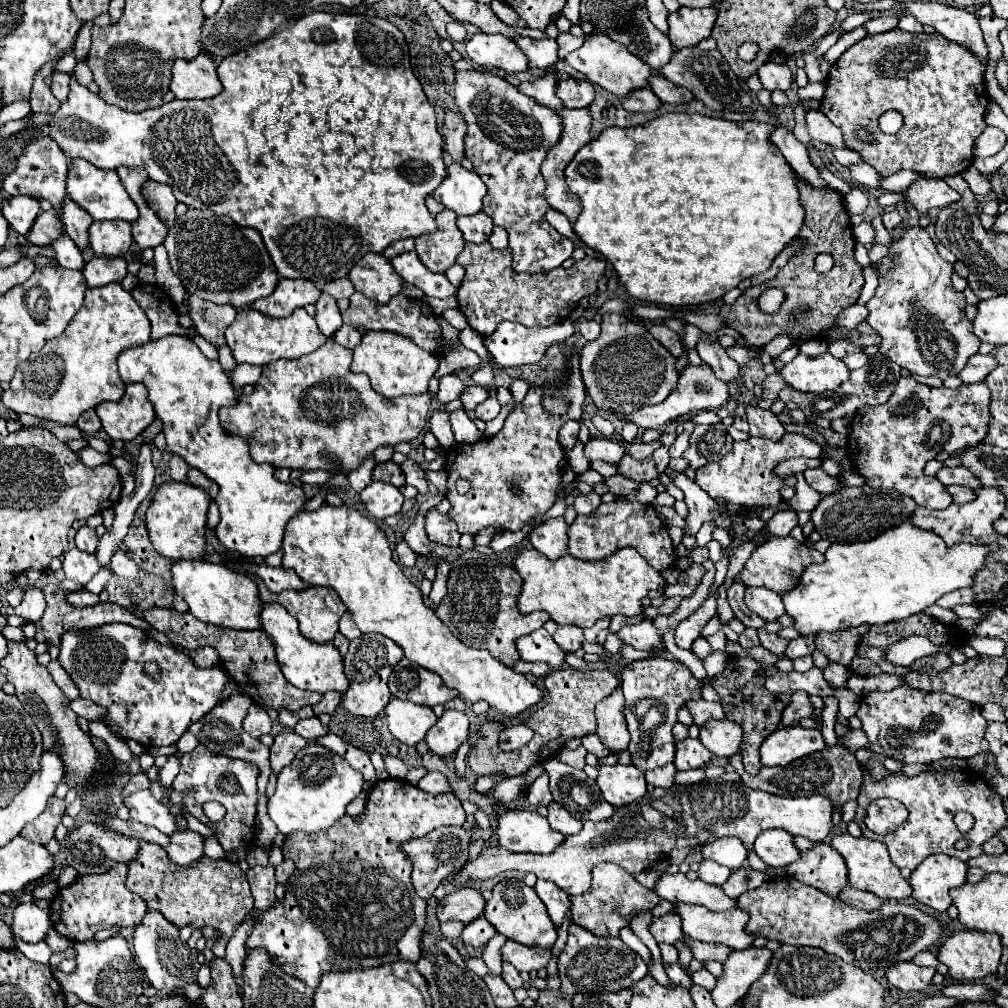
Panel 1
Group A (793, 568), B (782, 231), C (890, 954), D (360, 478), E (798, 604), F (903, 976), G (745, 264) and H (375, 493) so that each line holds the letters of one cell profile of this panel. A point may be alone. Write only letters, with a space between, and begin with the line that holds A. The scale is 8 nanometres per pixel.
A
B G
C
D
E
F
H

